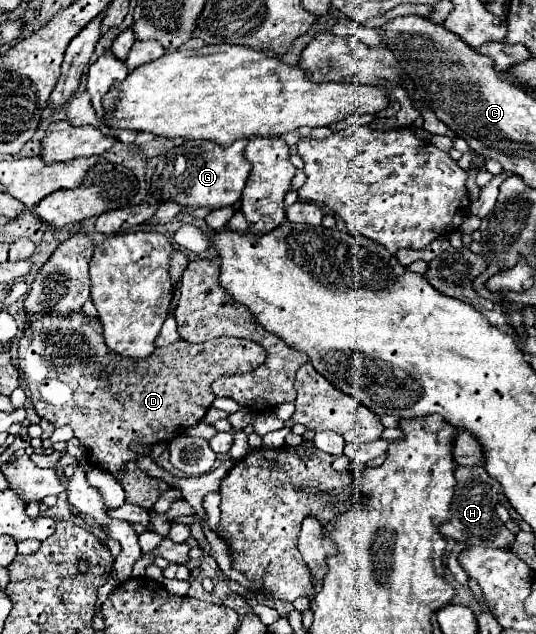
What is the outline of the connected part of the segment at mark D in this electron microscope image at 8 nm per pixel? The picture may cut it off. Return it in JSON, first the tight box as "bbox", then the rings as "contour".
{"bbox":[17,311,265,509],"contour":[[[83,311],[71,313],[69,317],[45,313],[39,315],[37,321],[31,319],[25,325],[21,339],[17,341],[17,353],[19,369],[31,391],[31,401],[37,415],[47,419],[53,427],[69,425],[85,447],[87,461],[99,469],[109,471],[111,475],[123,475],[121,487],[127,493],[127,503],[139,505],[143,509],[151,509],[155,501],[169,489],[169,485],[163,479],[149,477],[137,465],[137,459],[143,455],[133,451],[131,445],[143,443],[151,447],[157,443],[169,443],[179,435],[179,429],[185,433],[189,427],[199,423],[211,407],[215,395],[211,393],[209,385],[213,379],[221,375],[249,373],[265,361],[265,349],[259,343],[237,337],[217,337],[199,345],[179,339],[167,347],[155,349],[145,359],[125,359],[119,353],[107,349],[99,317],[87,317]]]}

